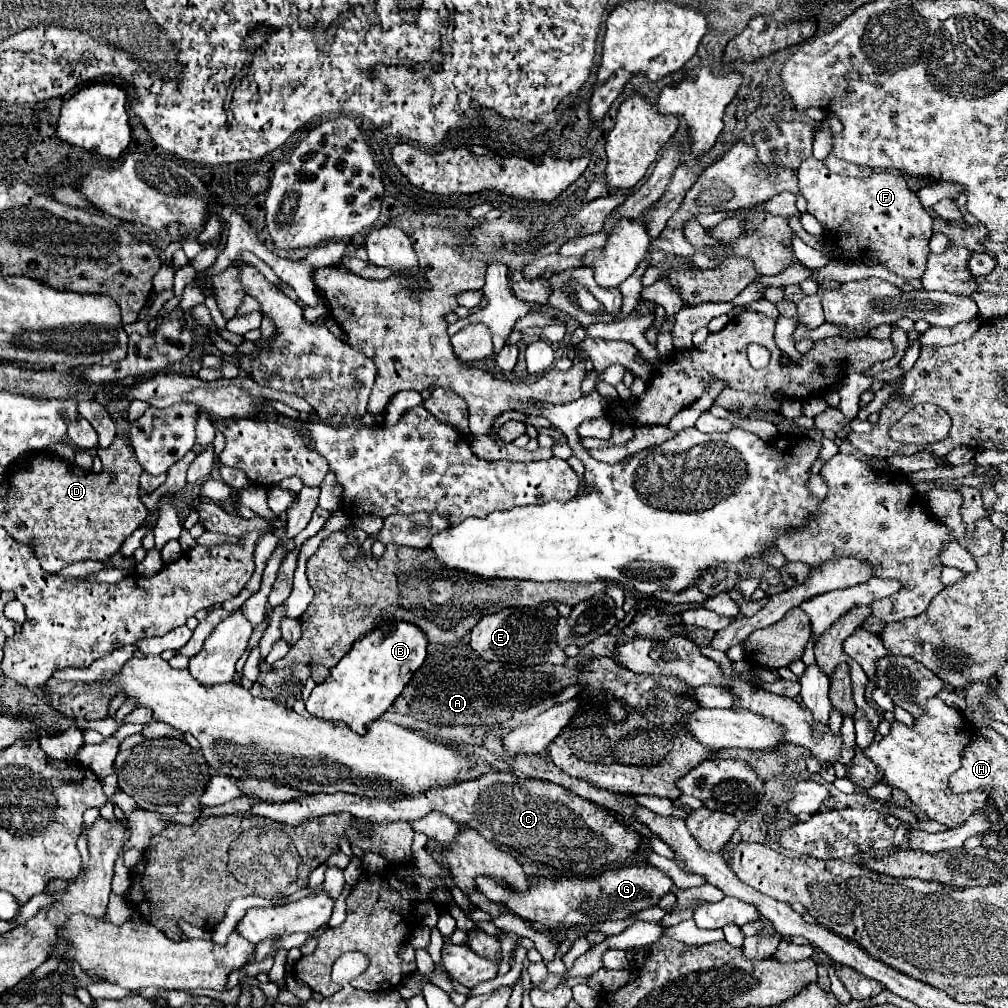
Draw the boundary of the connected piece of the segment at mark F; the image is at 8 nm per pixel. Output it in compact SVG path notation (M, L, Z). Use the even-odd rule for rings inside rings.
M813 156L803 160L803 164L799 166L797 172L799 172L801 194L807 200L807 212L813 214L819 222L823 222L831 230L831 234L841 224L845 224L849 228L849 232L845 236L835 240L835 244L843 252L841 256L837 256L839 260L843 260L843 262L859 262L861 260L861 252L865 254L869 250L875 250L877 256L879 256L879 262L885 264L895 274L899 274L903 278L919 278L923 274L925 264L927 264L927 256L929 256L929 240L931 240L931 234L933 234L931 232L933 218L921 206L921 202L915 196L915 192L907 188L907 182L901 176L889 174L889 172L881 172L881 174L873 174L869 178L849 178L849 176L841 176L841 174L831 172L825 166L825 162L821 162L821 160L813 158Z

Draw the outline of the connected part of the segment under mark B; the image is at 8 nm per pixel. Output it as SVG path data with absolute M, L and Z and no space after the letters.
M387 620L375 628L375 632L361 636L351 652L331 668L329 678L317 684L307 698L309 714L323 720L343 720L353 732L363 734L371 720L377 720L401 694L411 680L413 672L423 664L427 656L427 638L421 628L403 620Z

